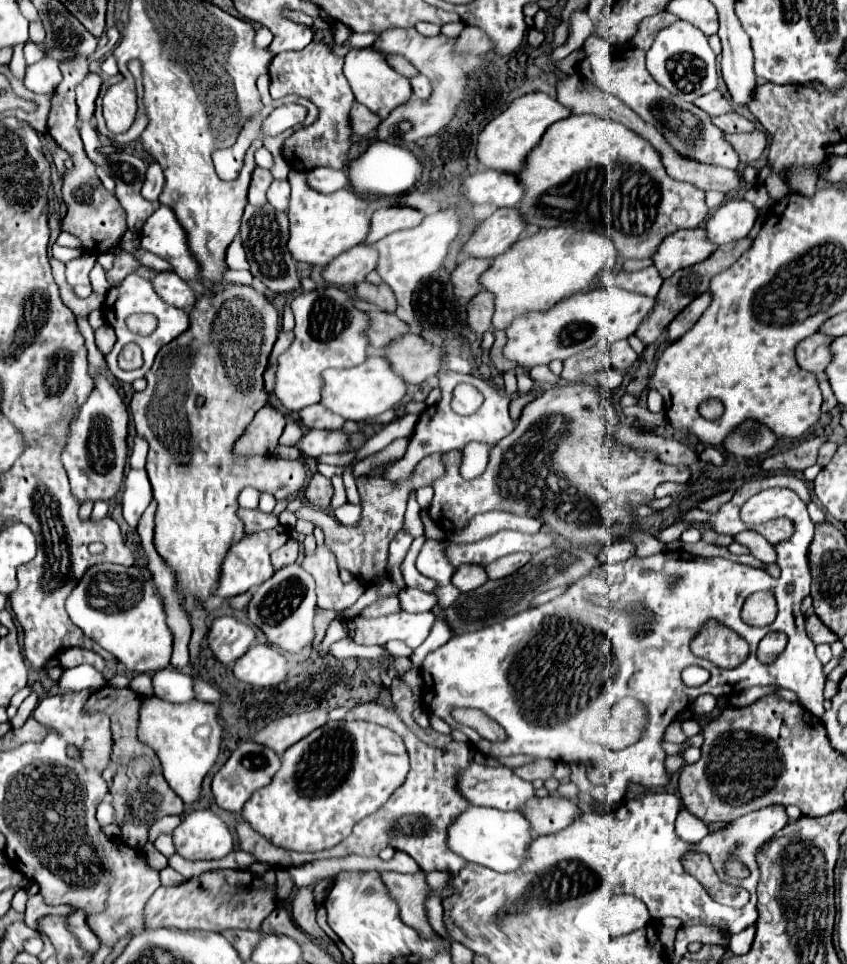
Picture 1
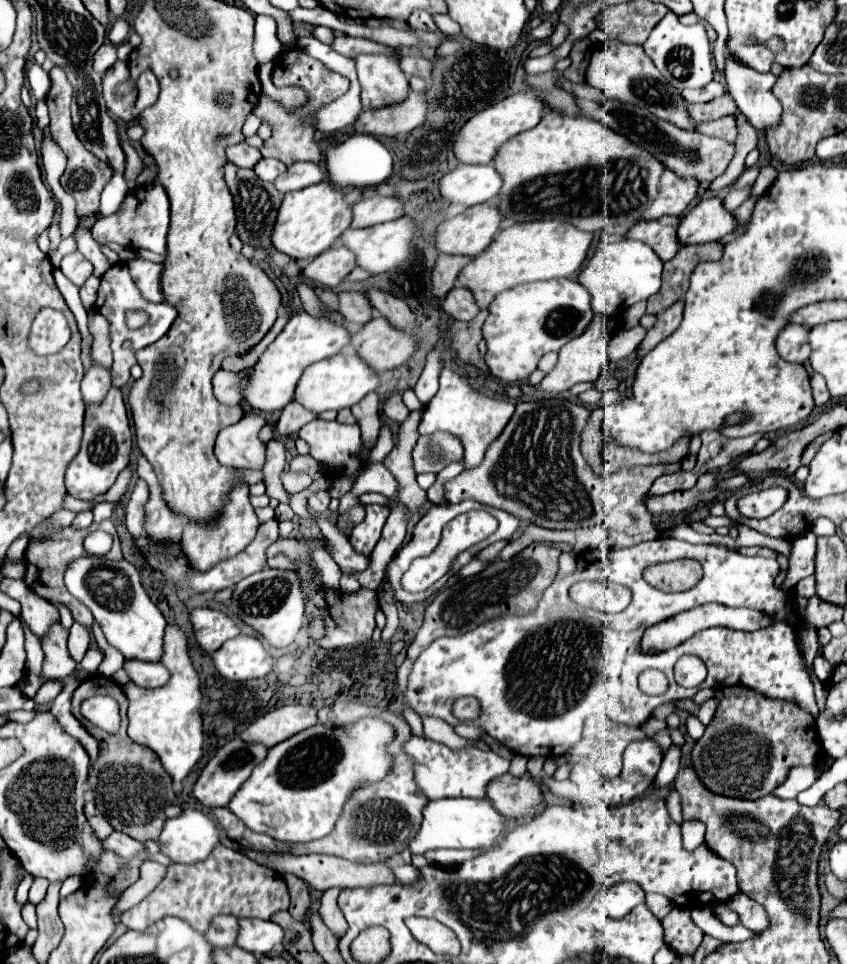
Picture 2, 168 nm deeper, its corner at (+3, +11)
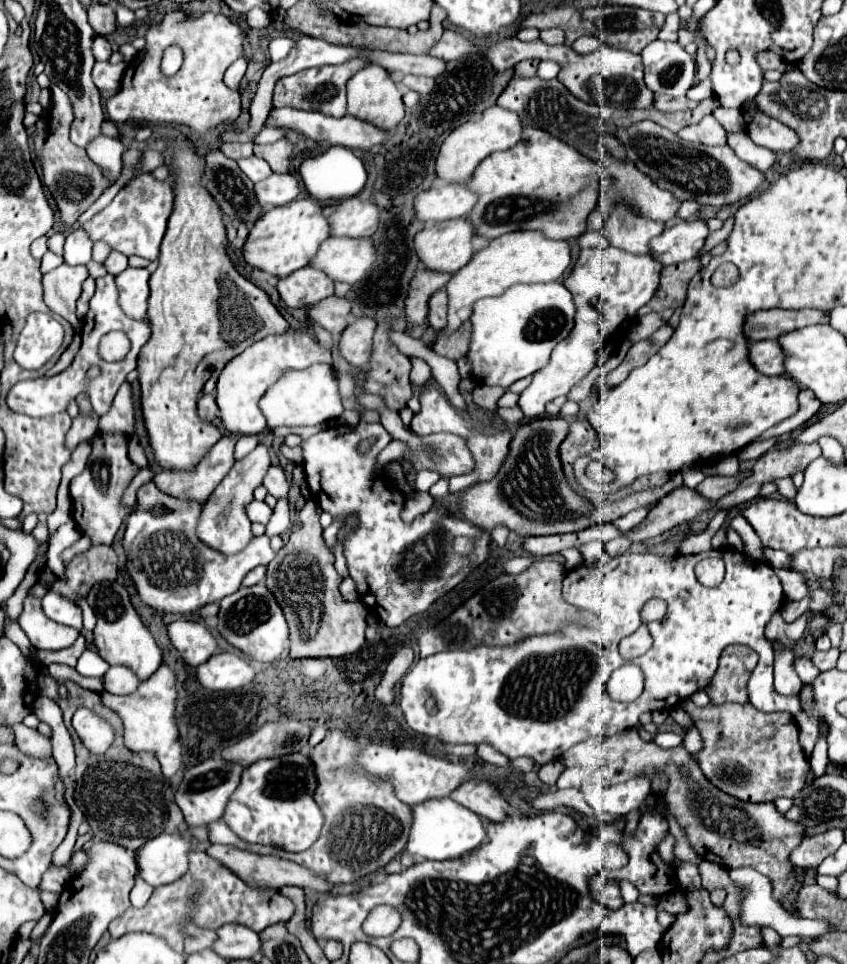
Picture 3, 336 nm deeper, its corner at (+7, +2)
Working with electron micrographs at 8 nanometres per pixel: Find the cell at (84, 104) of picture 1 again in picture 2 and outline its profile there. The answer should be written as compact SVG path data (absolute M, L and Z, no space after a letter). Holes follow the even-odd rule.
M103 44L103 46L95 52L95 56L93 56L93 72L97 72L97 74L107 72L107 68L109 68L115 60L117 60L117 56L115 56L115 46Z

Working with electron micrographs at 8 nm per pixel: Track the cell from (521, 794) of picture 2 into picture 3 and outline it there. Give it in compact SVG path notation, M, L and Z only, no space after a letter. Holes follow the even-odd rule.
M467 779L457 789L453 789L449 797L483 819L503 821L503 817L507 817L507 801L487 781Z

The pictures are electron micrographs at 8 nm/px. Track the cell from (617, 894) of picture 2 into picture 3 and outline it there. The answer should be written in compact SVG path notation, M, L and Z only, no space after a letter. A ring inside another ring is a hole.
M595 875L589 881L589 889L591 889L591 895L599 903L603 903L607 909L619 909L625 903L623 897L621 897L621 891L617 887L617 883L611 881L611 879L597 879L597 875Z

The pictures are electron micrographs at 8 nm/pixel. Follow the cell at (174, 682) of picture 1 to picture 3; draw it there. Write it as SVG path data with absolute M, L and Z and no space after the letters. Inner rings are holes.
M109 667L103 675L103 689L113 695L133 693L139 685L139 679L127 667Z

